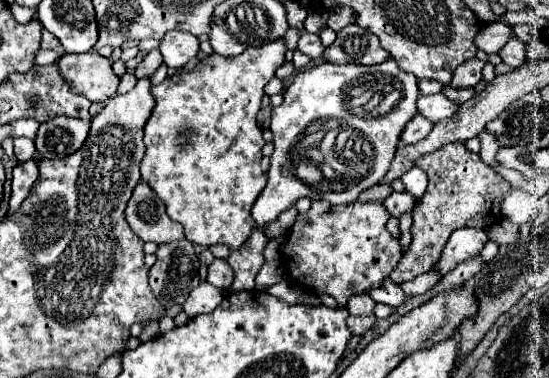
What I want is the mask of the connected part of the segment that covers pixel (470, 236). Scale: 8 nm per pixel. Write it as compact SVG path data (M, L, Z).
M465 227L465 229L457 229L451 233L443 253L441 253L441 259L437 261L435 267L441 269L441 275L445 275L449 269L453 269L457 263L465 261L465 259L471 259L473 255L479 255L483 245L487 243L487 233L483 229L471 229L471 227Z

